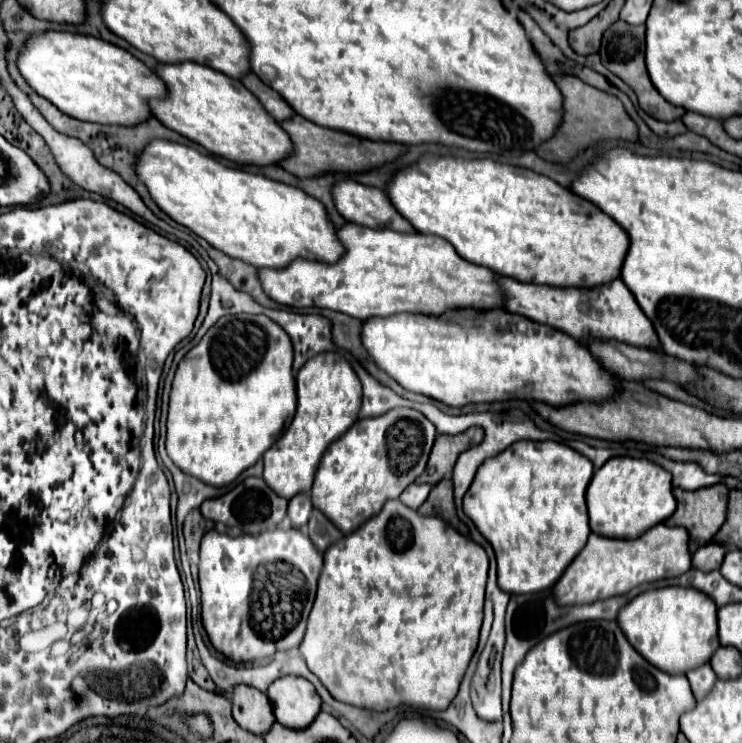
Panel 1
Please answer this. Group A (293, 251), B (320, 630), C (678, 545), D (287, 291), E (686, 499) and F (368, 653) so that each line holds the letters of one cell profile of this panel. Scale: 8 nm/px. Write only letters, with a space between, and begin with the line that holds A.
A
B F
C
D
E

